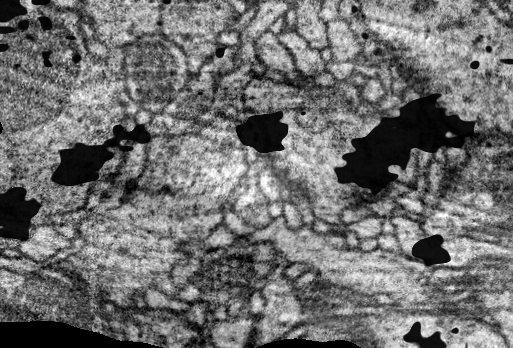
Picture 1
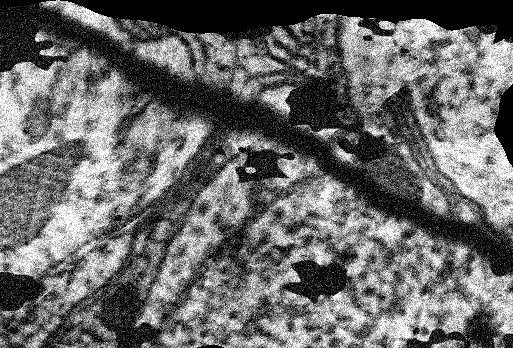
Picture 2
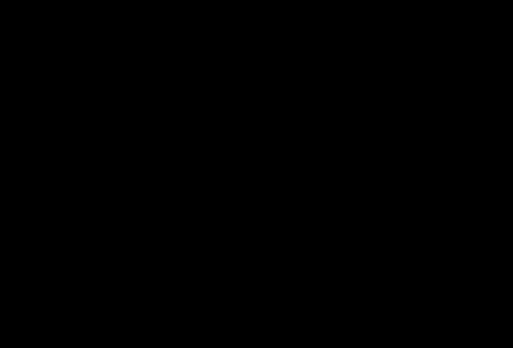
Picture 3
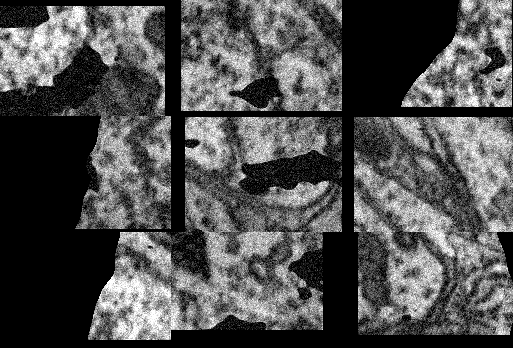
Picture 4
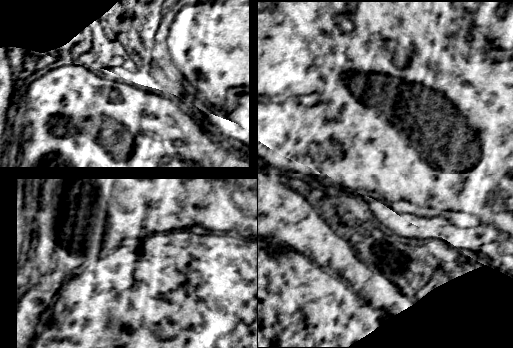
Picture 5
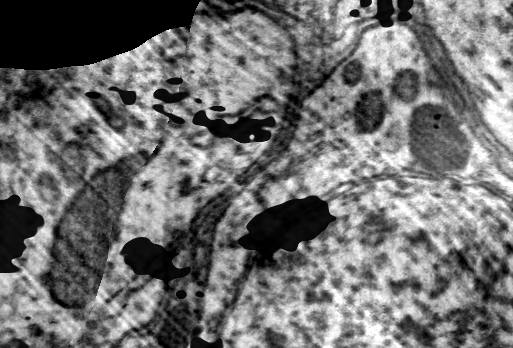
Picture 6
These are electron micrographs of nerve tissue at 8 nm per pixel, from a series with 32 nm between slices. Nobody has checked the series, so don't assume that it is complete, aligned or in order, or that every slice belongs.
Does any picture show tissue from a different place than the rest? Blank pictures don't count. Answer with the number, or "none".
1

